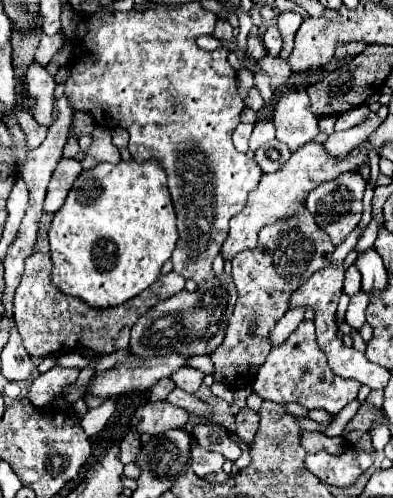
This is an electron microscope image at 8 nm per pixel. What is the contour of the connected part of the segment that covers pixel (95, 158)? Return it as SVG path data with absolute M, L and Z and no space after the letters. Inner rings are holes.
M96 127L92 131L92 145L86 149L86 157L80 161L84 169L94 167L96 163L118 163L120 161L120 153L118 147L112 143L110 137L110 129L106 127Z

